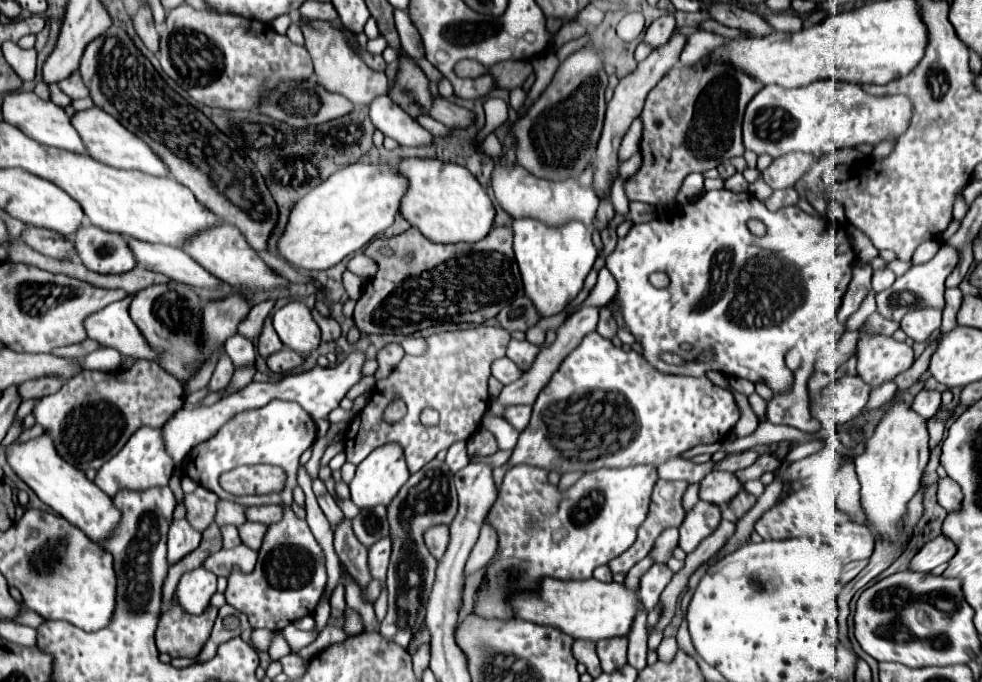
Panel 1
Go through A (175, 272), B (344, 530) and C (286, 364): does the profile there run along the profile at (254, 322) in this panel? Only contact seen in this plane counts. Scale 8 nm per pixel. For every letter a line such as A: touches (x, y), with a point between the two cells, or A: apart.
A: apart
B: apart
C: apart

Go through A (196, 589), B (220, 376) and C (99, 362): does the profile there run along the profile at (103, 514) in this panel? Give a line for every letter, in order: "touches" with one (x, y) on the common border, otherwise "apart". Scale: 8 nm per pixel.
A: apart
B: apart
C: apart

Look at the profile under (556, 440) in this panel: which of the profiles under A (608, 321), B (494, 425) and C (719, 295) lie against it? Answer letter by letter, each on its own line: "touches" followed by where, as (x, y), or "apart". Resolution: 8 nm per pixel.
A: touches (608, 338)
B: touches (516, 440)
C: touches (669, 373)

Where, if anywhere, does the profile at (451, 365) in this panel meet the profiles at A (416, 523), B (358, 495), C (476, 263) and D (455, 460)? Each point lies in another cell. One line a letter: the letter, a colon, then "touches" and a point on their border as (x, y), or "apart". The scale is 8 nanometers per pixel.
A: touches (423, 466)
B: touches (385, 444)
C: touches (452, 322)
D: touches (454, 442)

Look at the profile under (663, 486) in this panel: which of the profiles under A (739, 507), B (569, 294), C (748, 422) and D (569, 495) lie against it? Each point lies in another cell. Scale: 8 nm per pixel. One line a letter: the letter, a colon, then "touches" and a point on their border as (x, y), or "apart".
A: apart
B: apart
C: apart
D: touches (640, 526)

